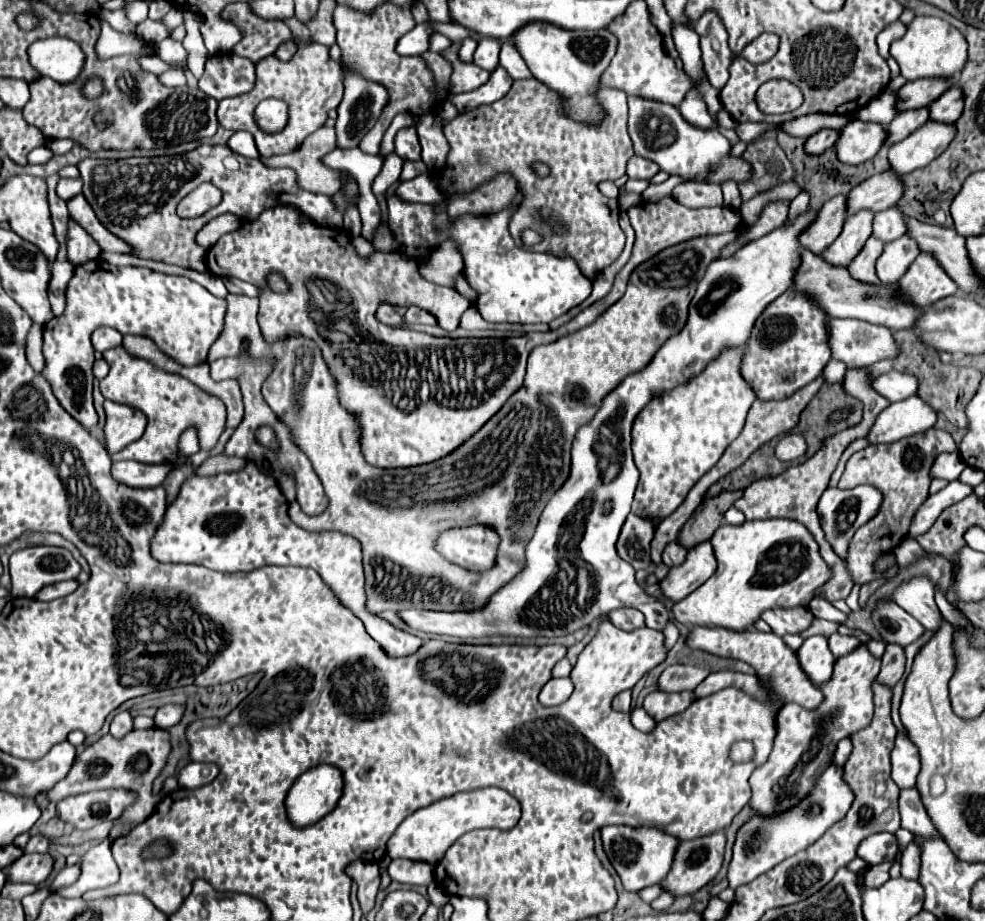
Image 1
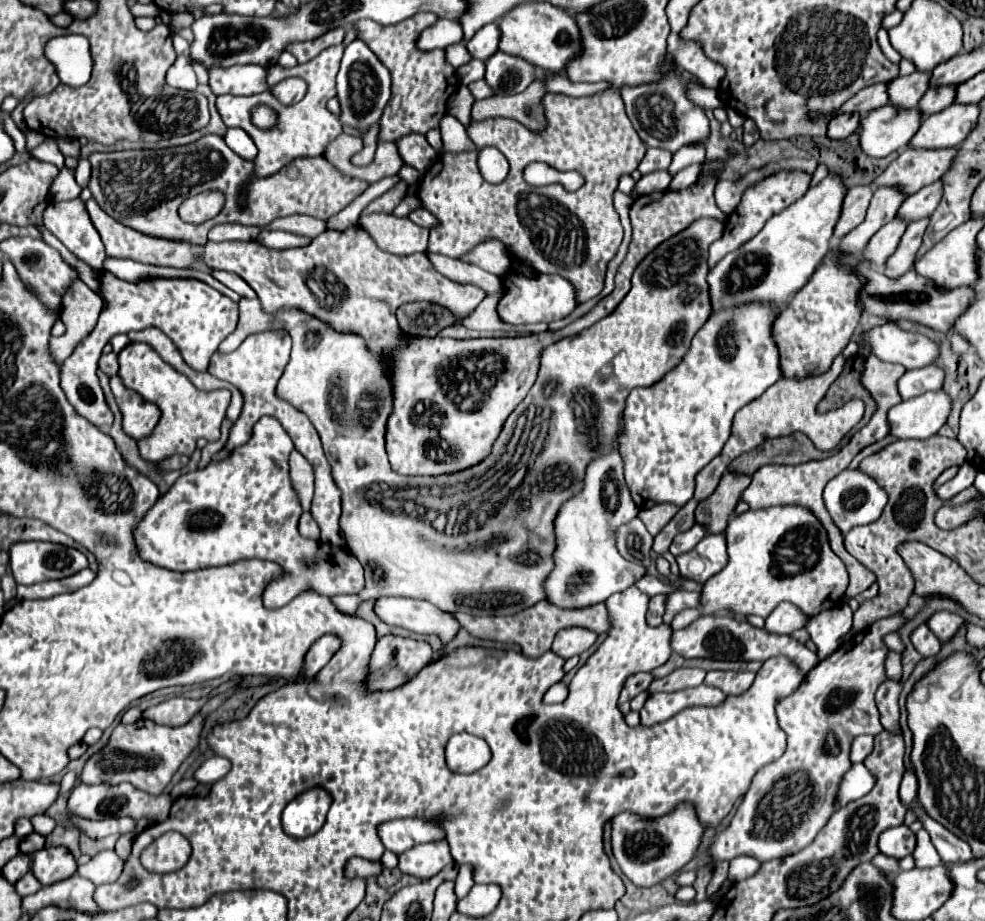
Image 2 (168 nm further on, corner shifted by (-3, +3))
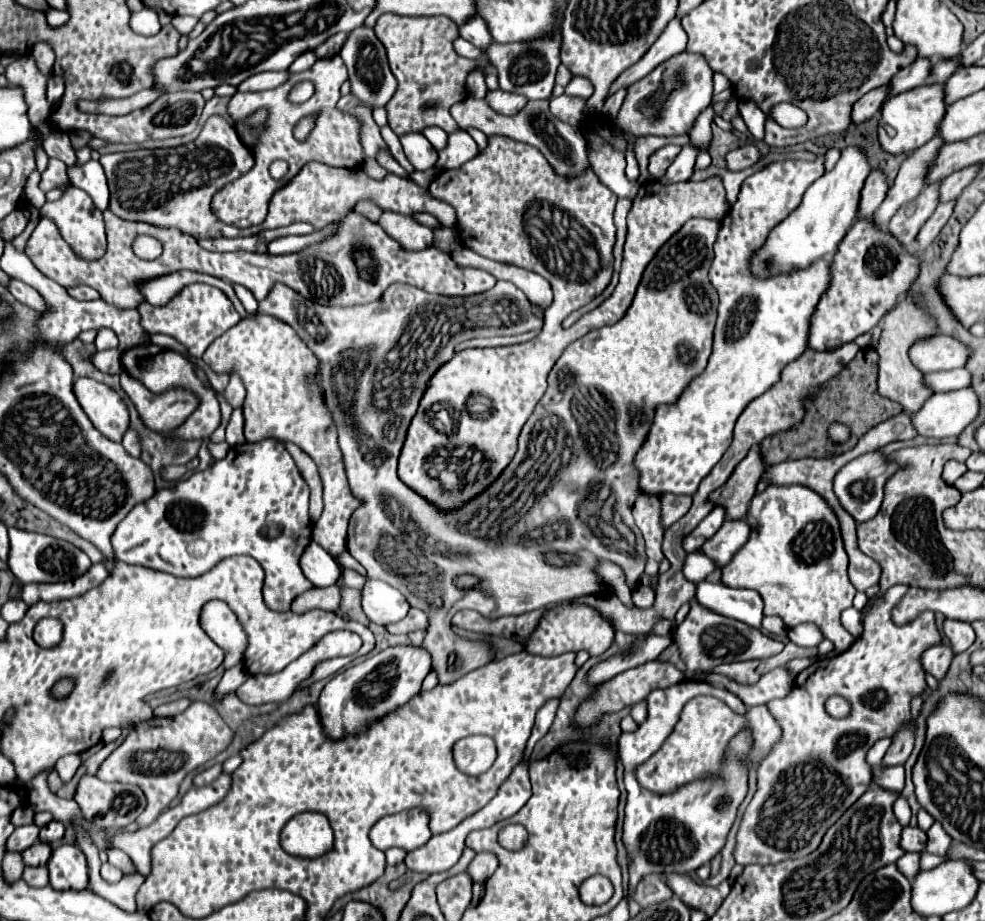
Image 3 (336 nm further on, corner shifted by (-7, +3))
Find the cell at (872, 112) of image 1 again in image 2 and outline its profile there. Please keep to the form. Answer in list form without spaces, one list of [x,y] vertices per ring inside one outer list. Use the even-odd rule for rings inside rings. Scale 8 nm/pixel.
[[[916,70],[910,76],[898,76],[896,80],[890,82],[890,88],[888,88],[890,102],[904,106],[904,108],[914,108],[918,106],[928,86],[930,86],[930,72]]]

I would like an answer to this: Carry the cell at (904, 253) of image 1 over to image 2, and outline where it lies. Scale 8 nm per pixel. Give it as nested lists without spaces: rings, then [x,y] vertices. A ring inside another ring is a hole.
[[[922,218],[922,220],[914,220],[908,224],[908,230],[904,232],[896,252],[888,258],[886,262],[886,270],[884,274],[888,278],[900,278],[902,274],[906,274],[908,270],[912,270],[914,266],[914,256],[922,244],[922,236],[926,232],[930,224],[930,218]]]

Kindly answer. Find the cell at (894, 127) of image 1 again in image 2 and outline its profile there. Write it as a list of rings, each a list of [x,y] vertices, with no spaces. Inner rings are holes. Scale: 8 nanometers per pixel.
[[[948,84],[948,86],[932,86],[928,88],[928,92],[922,96],[920,100],[920,108],[922,108],[922,114],[934,114],[934,112],[940,112],[944,108],[948,108],[954,98],[956,98],[956,84]]]

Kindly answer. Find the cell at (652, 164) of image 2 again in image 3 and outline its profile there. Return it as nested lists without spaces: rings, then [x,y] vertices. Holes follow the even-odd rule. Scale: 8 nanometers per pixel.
[[[668,144],[668,146],[664,146],[664,148],[660,148],[660,150],[656,150],[652,156],[650,156],[650,164],[648,164],[648,172],[650,172],[650,176],[652,178],[662,178],[664,176],[664,172],[666,172],[666,168],[672,164],[672,160],[678,156],[678,152],[680,152],[680,146],[676,146],[676,144]]]

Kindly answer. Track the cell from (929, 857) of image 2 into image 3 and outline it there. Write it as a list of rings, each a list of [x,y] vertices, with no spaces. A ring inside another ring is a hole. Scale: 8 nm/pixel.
[[[934,822],[934,826],[926,834],[928,837],[926,850],[930,854],[938,854],[938,856],[944,858],[946,852],[948,852],[948,848],[950,848],[950,844],[952,844],[952,839],[945,832],[944,828],[942,828],[942,824]]]

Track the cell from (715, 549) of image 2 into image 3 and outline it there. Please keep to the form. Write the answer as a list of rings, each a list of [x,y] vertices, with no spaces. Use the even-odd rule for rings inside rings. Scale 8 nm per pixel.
[[[726,520],[720,530],[702,544],[702,552],[706,552],[706,556],[710,556],[710,560],[714,560],[714,564],[718,564],[718,568],[724,568],[732,556],[746,544],[750,536],[750,528],[744,520]]]

